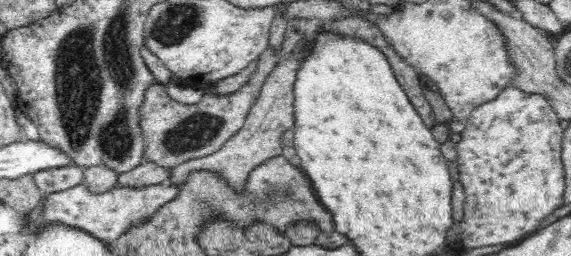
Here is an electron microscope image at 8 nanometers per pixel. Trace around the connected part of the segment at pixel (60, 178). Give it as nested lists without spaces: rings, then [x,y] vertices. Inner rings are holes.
[[[73,164],[61,169],[41,170],[33,176],[43,194],[53,194],[83,183],[84,168]]]

